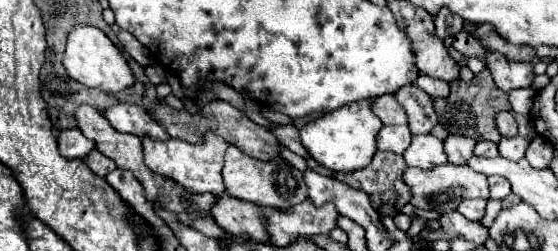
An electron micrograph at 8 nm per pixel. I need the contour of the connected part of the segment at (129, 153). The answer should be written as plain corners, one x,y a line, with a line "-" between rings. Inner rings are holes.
83,106
83,108
77,110
77,124
79,124
79,130
81,130
89,140
95,142
97,150
99,150
101,154
105,154
107,158
111,158
111,160
117,164
117,168
123,168
123,170
129,170
129,172
135,174
135,178
141,182
141,186
143,186
143,190
145,190
145,198
147,198
149,202
157,202
159,192
161,192
163,186
165,186
165,178
155,176
155,172
151,172
151,170
145,166
141,140
139,140
137,136
125,136
125,134
121,134
121,132
115,132
115,128
111,128
109,120
107,120
101,112
97,112
95,108
91,108
91,106

